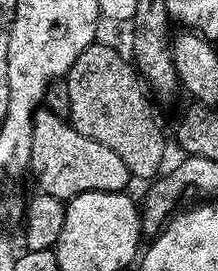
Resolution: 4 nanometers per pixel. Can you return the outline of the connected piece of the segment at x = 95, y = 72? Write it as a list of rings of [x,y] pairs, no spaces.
[[[100,44],[86,47],[68,72],[70,124],[82,135],[93,137],[98,143],[110,147],[110,151],[115,151],[133,178],[155,178],[164,161],[164,133],[148,102],[149,94],[133,62],[118,50]]]

